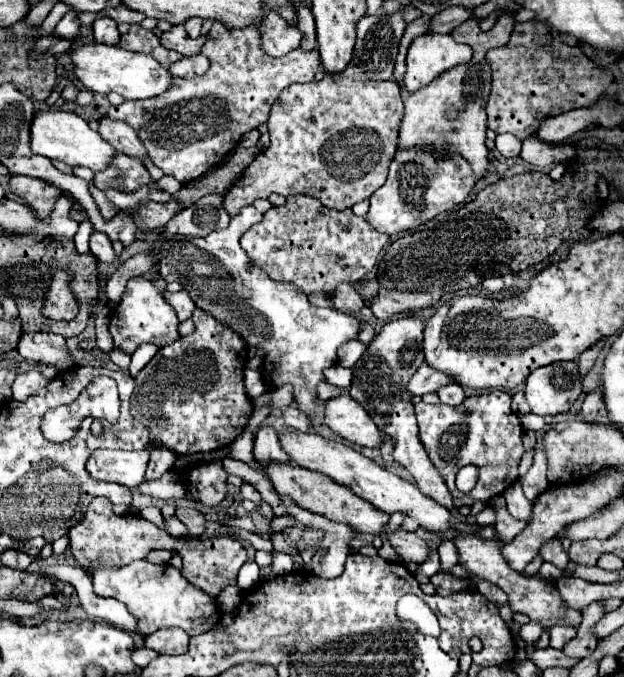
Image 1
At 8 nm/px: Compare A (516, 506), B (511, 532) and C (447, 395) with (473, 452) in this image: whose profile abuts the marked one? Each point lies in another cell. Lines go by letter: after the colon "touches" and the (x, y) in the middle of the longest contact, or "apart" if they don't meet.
A: touches (509, 485)
B: touches (494, 496)
C: touches (453, 405)

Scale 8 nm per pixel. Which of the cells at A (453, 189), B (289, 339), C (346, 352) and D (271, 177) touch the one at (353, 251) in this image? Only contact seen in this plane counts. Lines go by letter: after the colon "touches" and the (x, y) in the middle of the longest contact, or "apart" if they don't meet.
A: touches (375, 228)
B: touches (261, 268)
C: apart
D: touches (319, 201)

